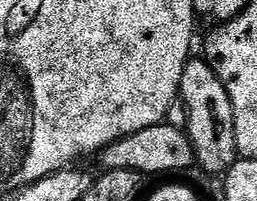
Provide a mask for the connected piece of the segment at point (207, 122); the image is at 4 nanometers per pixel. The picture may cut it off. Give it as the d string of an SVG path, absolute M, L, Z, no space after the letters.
M189 57L188 63L182 68L178 98L186 104L186 133L192 141L199 169L204 169L208 174L223 175L238 160L234 140L234 108L230 104L230 96L226 96L222 80L218 80L214 68L210 68L210 64L203 57Z

